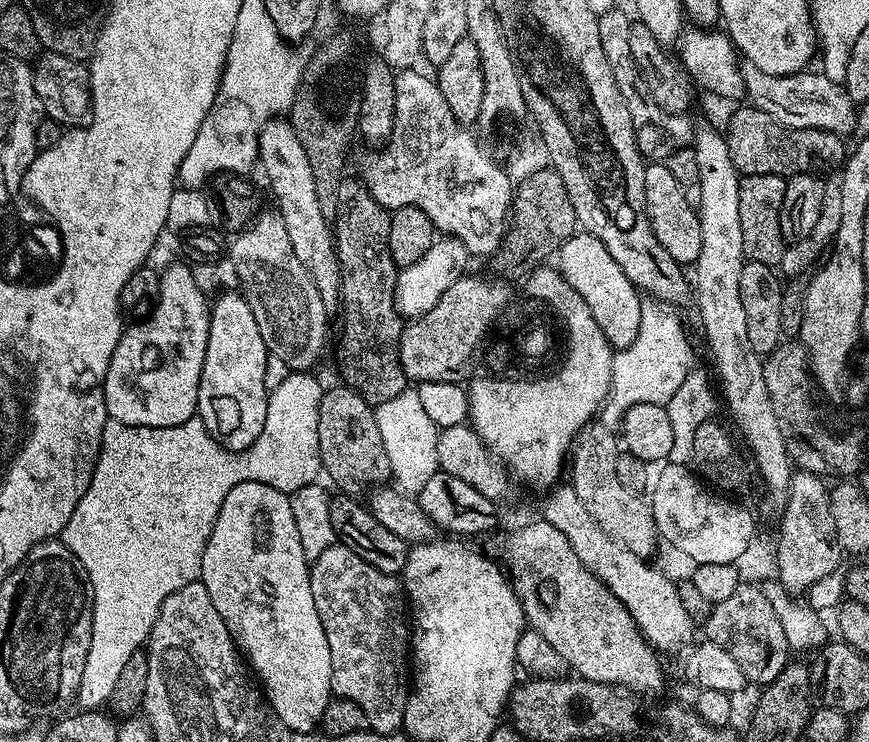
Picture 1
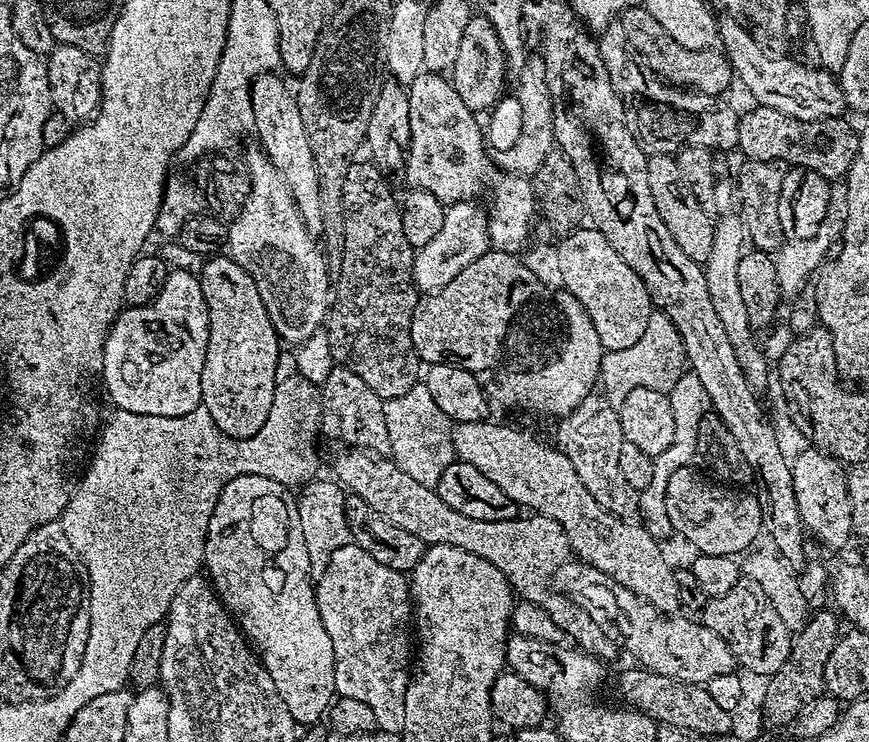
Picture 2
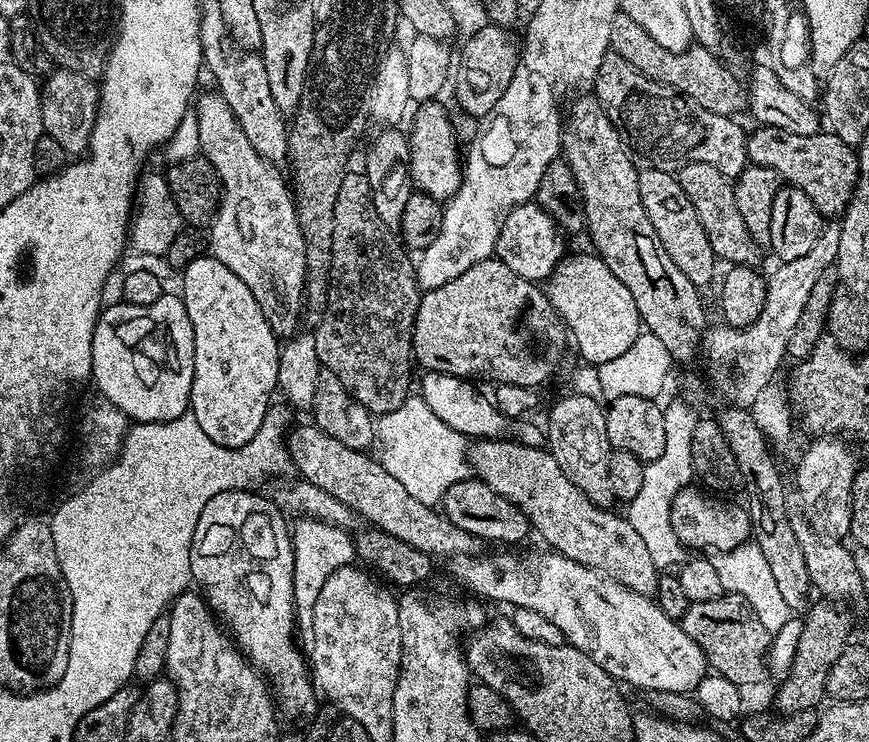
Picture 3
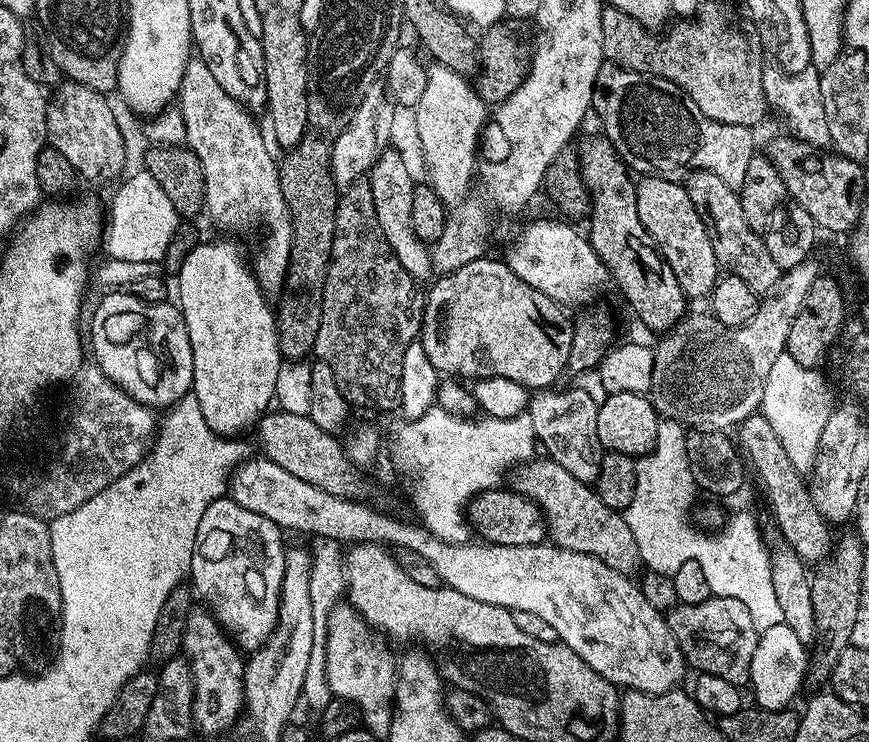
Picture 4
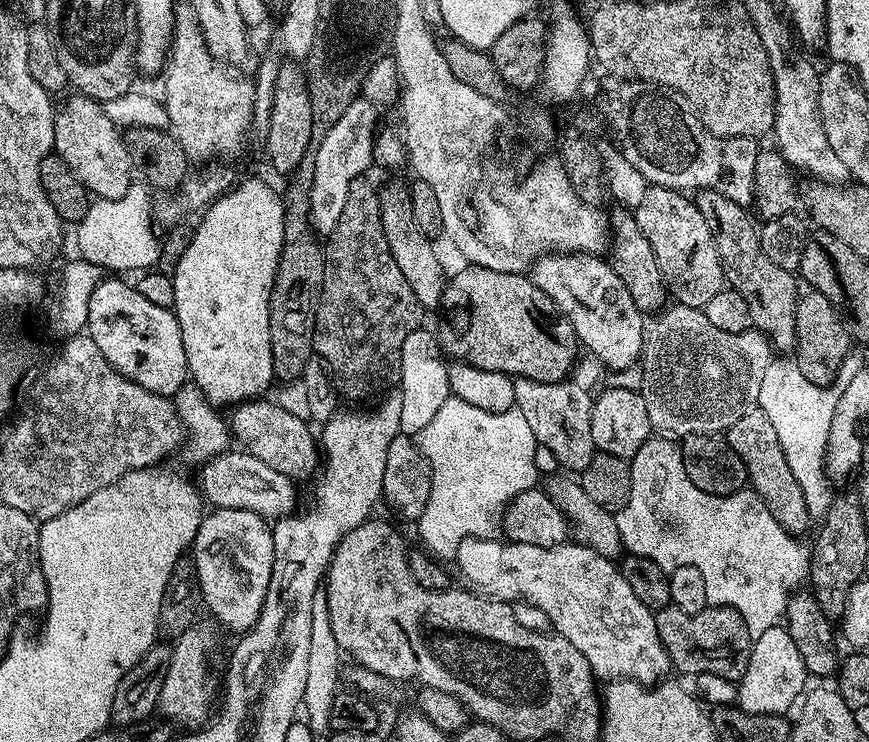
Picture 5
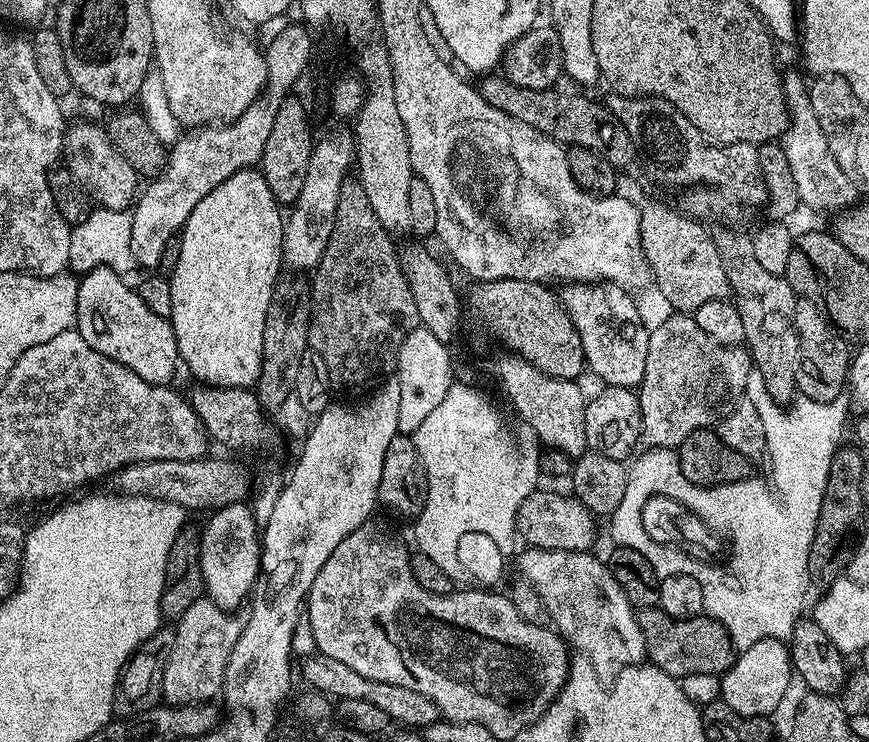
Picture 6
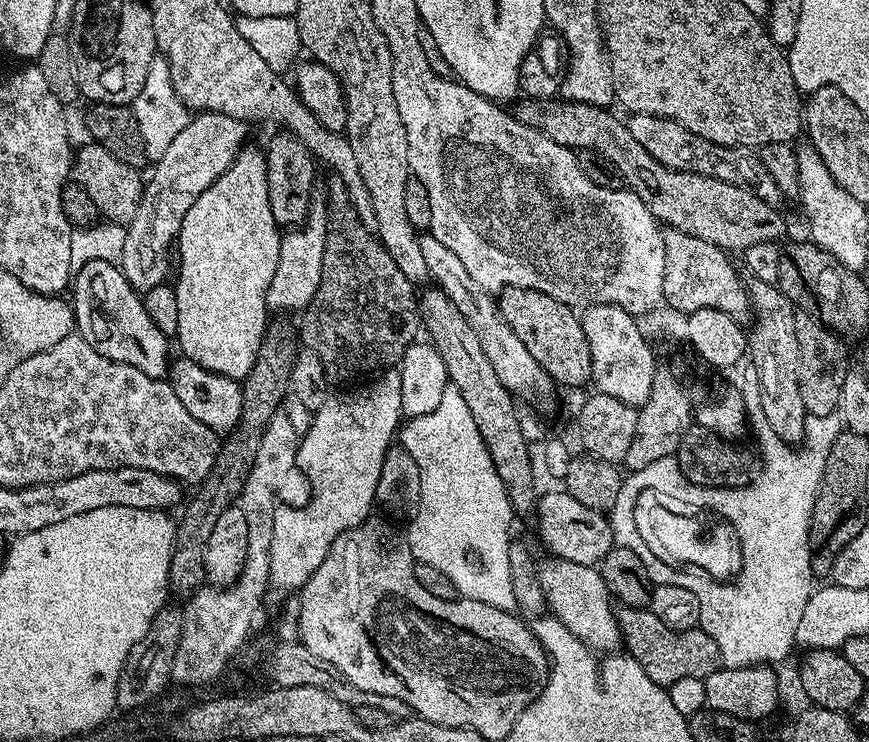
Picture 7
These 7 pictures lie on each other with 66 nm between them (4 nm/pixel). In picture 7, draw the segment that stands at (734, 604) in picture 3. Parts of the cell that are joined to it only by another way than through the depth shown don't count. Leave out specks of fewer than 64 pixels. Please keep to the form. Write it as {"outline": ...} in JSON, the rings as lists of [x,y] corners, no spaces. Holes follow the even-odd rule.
{"outline":[[[621,607],[616,612],[616,620],[620,624],[622,644],[626,649],[627,655],[637,660],[642,666],[642,670],[646,670],[646,674],[650,674],[650,678],[656,684],[669,686],[682,678],[698,678],[704,680],[711,672],[721,667],[722,661],[720,659],[718,642],[714,642],[714,638],[710,638],[710,634],[706,634],[703,628],[699,626],[687,628],[679,632],[670,626],[666,626],[666,622],[662,622],[662,618],[655,616],[648,608]]]}

